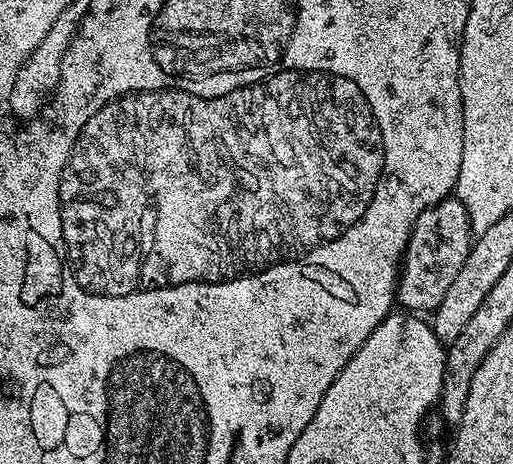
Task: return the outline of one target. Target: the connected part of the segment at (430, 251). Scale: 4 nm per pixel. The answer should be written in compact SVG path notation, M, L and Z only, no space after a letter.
M455 198L438 201L430 206L412 224L404 258L398 269L396 299L401 309L413 314L431 314L442 302L450 282L454 282L462 262L474 243L474 233L466 206Z

